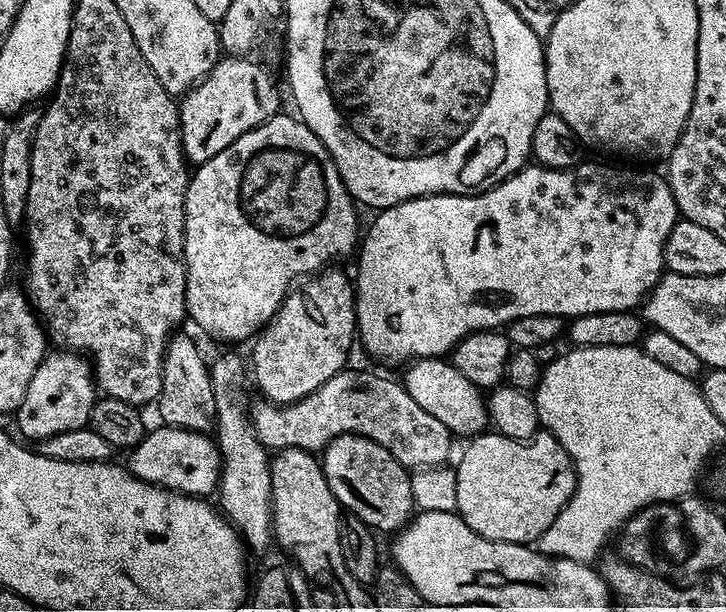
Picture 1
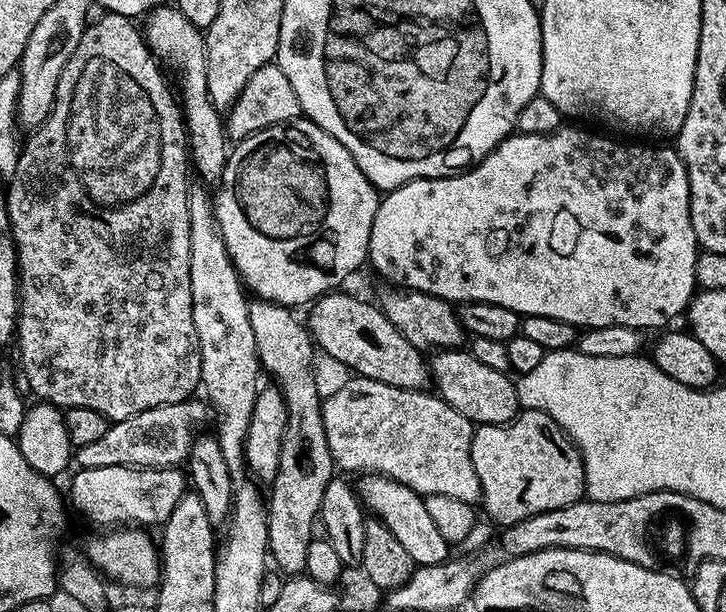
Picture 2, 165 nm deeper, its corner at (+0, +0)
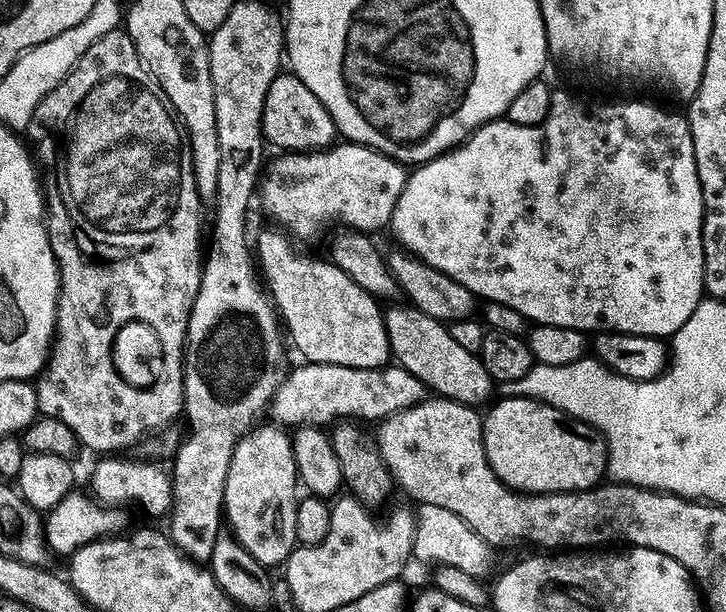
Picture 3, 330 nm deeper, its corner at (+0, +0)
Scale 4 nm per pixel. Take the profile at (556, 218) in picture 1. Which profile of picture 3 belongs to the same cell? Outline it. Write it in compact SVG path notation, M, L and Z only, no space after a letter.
M572 92L552 93L552 109L550 114L538 126L518 126L510 122L507 118L491 120L481 128L476 129L471 136L462 144L456 145L441 156L434 157L426 163L413 167L402 194L394 206L394 214L390 225L393 231L405 244L403 244L413 255L425 260L428 264L434 266L436 270L442 270L450 278L462 282L462 286L470 289L481 301L491 302L493 304L505 304L514 306L518 314L522 314L533 325L549 324L550 326L566 326L573 328L585 334L595 334L598 332L625 332L626 334L638 334L639 336L658 336L661 338L670 338L694 314L694 310L699 306L704 291L704 191L700 185L698 176L698 166L696 165L696 154L694 152L694 142L692 141L692 130L688 125L687 115L671 112L668 108L663 108L660 104L651 104L648 100L583 100L580 96L575 96Z

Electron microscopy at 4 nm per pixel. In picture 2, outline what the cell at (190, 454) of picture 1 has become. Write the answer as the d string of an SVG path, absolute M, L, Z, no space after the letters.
M98 466L97 468L80 468L77 476L72 480L72 500L70 496L70 504L77 508L82 515L88 520L93 520L96 524L108 524L104 526L149 526L148 524L156 524L162 526L166 522L166 518L170 518L174 506L178 506L178 502L183 498L186 491L186 476L179 467L175 468L131 468L130 466Z

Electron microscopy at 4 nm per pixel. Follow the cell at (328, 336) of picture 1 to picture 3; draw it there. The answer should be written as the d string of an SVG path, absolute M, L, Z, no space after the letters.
M253 427L236 444L224 491L227 527L237 542L265 566L283 565L297 547L298 473L291 435L283 427Z

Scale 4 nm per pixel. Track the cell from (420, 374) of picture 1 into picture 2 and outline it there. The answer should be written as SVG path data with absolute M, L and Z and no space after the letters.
M333 290L311 305L306 327L314 341L315 347L320 348L332 360L345 364L357 376L365 376L378 382L386 382L390 386L399 388L415 388L424 390L430 384L429 361L421 349L415 348L402 334L398 334L396 327L390 323L375 303L367 304L356 296L347 296L344 290Z

